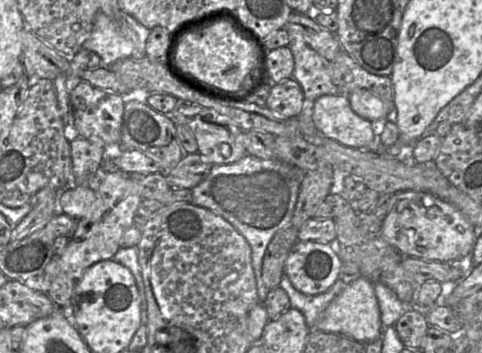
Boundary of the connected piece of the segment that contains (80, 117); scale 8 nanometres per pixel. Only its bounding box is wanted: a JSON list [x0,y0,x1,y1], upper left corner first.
[69,81,125,148]

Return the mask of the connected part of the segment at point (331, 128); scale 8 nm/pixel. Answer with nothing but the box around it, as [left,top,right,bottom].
[312,95,384,152]

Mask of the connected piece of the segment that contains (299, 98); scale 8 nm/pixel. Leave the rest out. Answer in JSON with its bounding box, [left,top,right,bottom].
[266,78,306,119]

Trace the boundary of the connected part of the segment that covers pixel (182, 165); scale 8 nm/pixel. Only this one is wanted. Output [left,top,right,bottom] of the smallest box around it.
[162,153,212,190]

